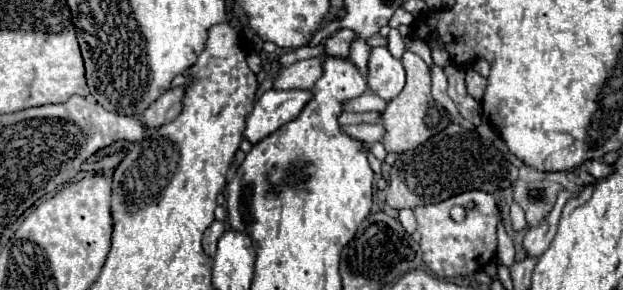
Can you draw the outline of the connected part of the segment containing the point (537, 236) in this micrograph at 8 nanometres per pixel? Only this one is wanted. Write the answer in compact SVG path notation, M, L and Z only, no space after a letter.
M562 190L562 192L558 194L558 202L556 202L556 206L552 208L550 216L548 216L540 226L530 228L530 230L526 232L524 242L522 242L522 246L524 246L524 250L526 250L526 256L530 256L530 258L540 258L540 256L548 250L550 242L554 240L554 234L556 234L556 228L558 228L558 220L560 220L562 208L564 208L564 204L566 204L574 194L578 194L578 192Z

